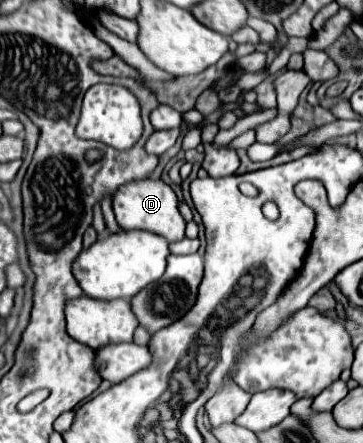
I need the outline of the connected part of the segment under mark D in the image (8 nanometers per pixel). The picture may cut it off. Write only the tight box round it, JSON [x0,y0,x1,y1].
[113,178,185,242]

